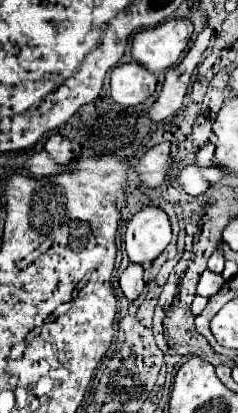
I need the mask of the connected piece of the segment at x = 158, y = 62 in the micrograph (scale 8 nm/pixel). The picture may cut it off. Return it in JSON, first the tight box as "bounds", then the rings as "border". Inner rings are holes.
{"bounds":[132,19,194,75],"border":[[[168,19],[158,27],[140,29],[134,35],[132,57],[150,73],[158,75],[178,61],[192,37],[192,31],[194,27],[190,19]]]}

